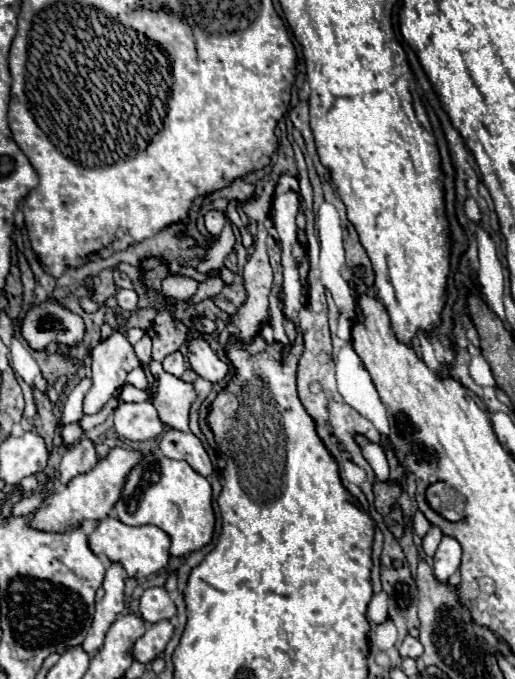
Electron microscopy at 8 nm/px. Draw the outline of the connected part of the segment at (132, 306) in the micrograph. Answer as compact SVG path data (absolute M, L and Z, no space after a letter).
M121 289L115 298L124 310L134 311L138 308L138 295L133 289Z

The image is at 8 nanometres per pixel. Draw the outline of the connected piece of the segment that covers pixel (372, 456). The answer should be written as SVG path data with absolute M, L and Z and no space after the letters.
M356 436L356 440L358 440L358 444L360 444L362 452L364 452L364 458L372 466L378 482L388 482L388 460L386 460L384 448L380 444L366 442L362 436Z

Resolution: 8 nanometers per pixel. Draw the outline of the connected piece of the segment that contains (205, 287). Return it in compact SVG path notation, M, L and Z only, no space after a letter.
M210 276L208 280L204 280L204 282L198 286L198 292L192 296L192 302L200 302L200 300L204 300L204 298L216 296L216 294L222 290L222 286L224 286L222 278Z

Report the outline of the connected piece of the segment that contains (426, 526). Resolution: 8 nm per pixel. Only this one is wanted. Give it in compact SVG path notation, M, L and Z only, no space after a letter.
M419 510L416 511L413 517L414 533L420 537L424 537L429 531L431 524Z

